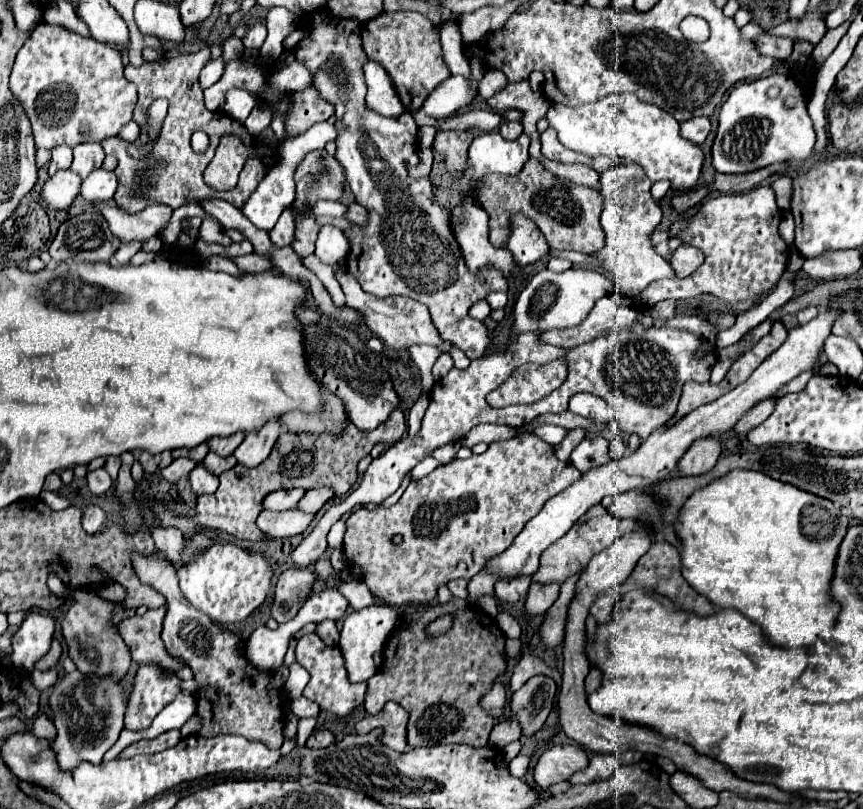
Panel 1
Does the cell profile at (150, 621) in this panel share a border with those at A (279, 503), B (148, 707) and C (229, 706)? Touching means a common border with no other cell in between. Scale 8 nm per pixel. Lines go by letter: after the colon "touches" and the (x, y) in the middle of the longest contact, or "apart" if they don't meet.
A: apart
B: touches (155, 665)
C: touches (163, 641)

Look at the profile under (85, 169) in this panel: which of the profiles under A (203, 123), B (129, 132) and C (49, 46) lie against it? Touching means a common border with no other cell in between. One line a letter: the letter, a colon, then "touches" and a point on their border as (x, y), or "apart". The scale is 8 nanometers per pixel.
A: touches (102, 147)
B: apart
C: touches (86, 142)

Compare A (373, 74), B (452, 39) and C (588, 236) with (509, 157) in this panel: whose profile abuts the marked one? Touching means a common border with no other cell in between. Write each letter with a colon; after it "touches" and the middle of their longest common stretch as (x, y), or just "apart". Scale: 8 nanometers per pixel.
A: apart
B: apart
C: touches (499, 174)

